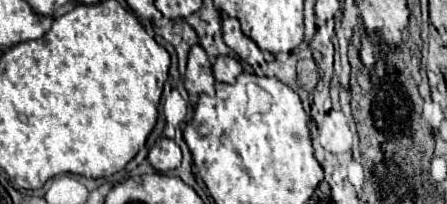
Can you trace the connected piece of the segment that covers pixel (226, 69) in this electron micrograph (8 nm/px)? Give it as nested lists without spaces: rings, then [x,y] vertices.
[[[219,56],[215,60],[215,66],[213,66],[213,74],[215,74],[215,80],[217,82],[227,82],[227,84],[235,84],[235,78],[243,72],[241,64],[237,58],[233,56]]]

